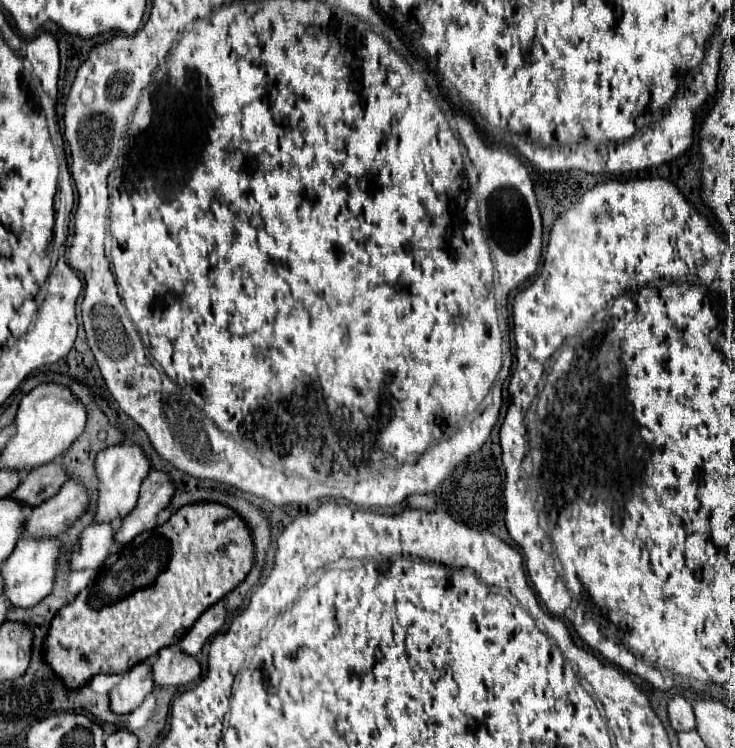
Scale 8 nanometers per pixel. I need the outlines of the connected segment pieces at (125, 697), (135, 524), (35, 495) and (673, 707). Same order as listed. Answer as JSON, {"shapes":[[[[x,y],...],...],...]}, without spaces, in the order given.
{"shapes":[[[[148,662],[132,666],[132,670],[110,690],[110,710],[116,714],[130,714],[144,702],[152,688],[152,670],[148,670]]],[[[152,470],[142,484],[136,508],[128,516],[124,516],[116,532],[116,540],[120,544],[128,544],[140,532],[152,530],[156,526],[158,514],[170,504],[174,494],[176,494],[176,484],[172,482],[172,478],[166,472]]],[[[54,460],[50,464],[38,466],[36,470],[30,470],[10,496],[26,502],[28,506],[38,506],[44,500],[52,498],[66,480],[68,472],[64,470],[64,464],[60,460]]],[[[674,696],[668,702],[668,716],[670,716],[670,726],[674,732],[690,732],[696,730],[696,718],[692,714],[692,704],[684,696]]]]}

